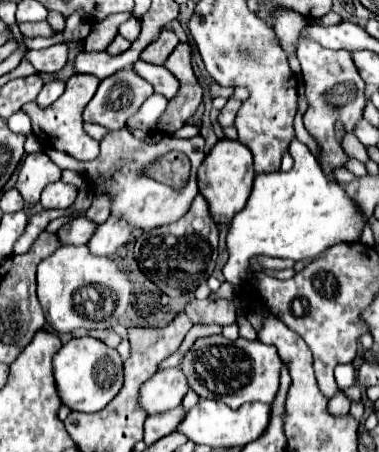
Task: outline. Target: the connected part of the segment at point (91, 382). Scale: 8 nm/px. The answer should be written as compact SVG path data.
M94 337L70 339L54 355L52 363L54 363L54 379L56 379L58 395L62 403L72 411L96 413L104 409L118 395L124 383L124 365L120 353L112 347L106 347L106 343Z

